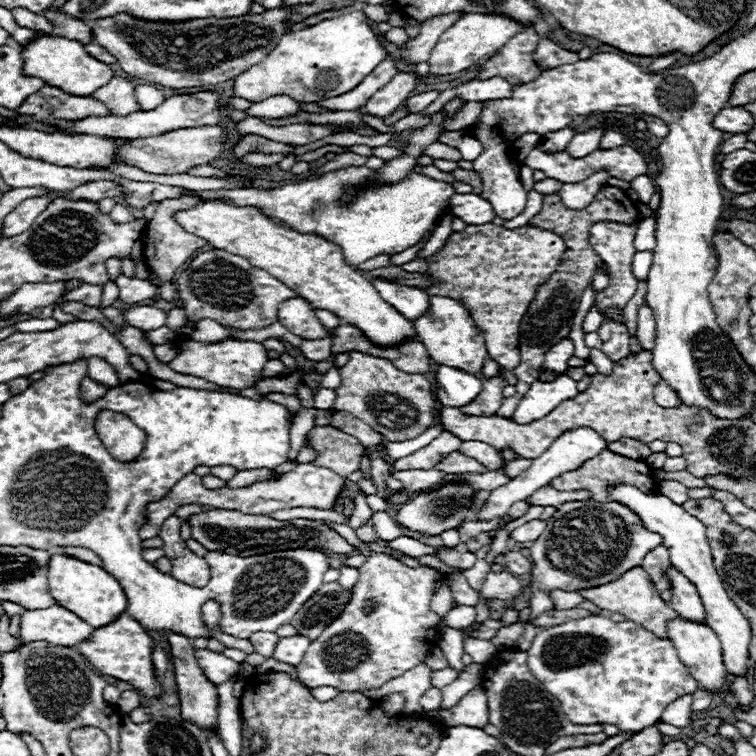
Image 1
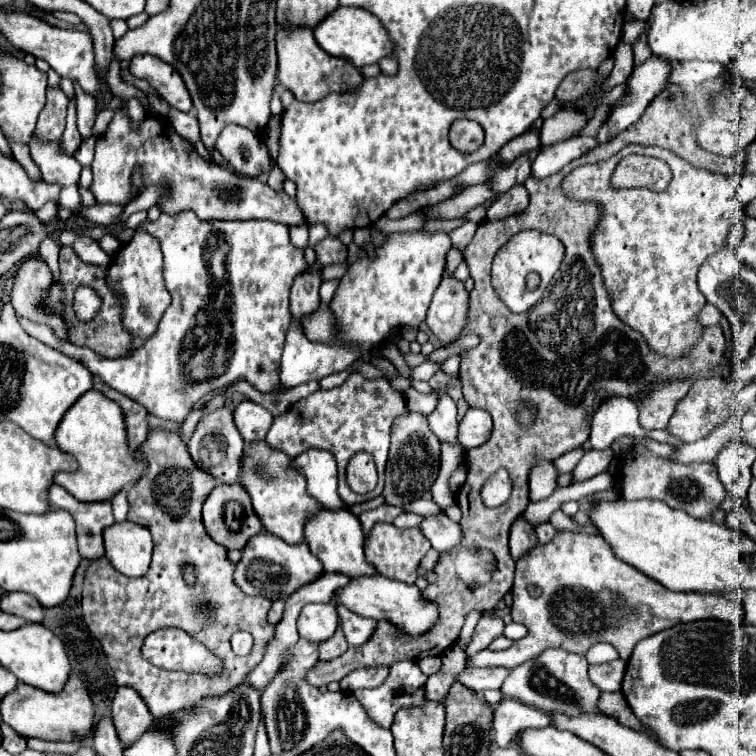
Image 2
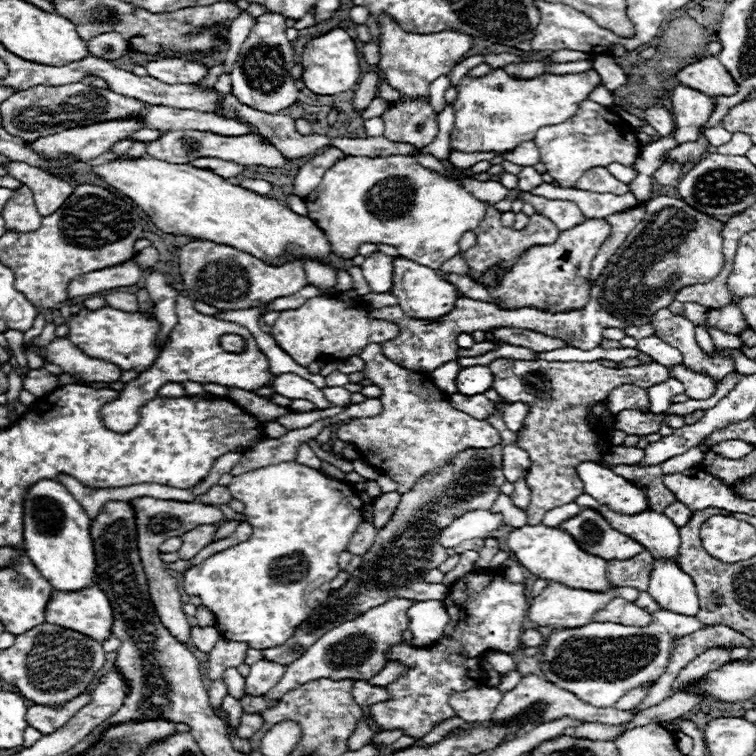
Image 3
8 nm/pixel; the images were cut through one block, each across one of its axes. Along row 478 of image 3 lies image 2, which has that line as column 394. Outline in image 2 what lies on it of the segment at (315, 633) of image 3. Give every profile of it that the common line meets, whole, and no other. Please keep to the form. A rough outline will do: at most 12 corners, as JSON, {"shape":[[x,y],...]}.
{"shape":[[420,412],[392,424],[386,504],[424,498],[440,440]]}

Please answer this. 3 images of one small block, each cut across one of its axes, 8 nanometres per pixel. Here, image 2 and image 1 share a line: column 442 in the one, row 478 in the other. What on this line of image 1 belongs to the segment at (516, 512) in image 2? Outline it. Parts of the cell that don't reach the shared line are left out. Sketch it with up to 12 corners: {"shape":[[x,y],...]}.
{"shape":[[610,450],[574,474],[550,482],[556,490],[590,490],[610,500],[608,486],[632,484],[658,492],[652,468]]}

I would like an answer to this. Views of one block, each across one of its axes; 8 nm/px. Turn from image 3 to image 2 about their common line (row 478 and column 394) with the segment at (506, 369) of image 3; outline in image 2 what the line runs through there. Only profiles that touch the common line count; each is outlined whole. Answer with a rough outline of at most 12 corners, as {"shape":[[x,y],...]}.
{"shape":[[374,524],[366,556],[392,580],[414,584],[432,546],[420,528]]}

